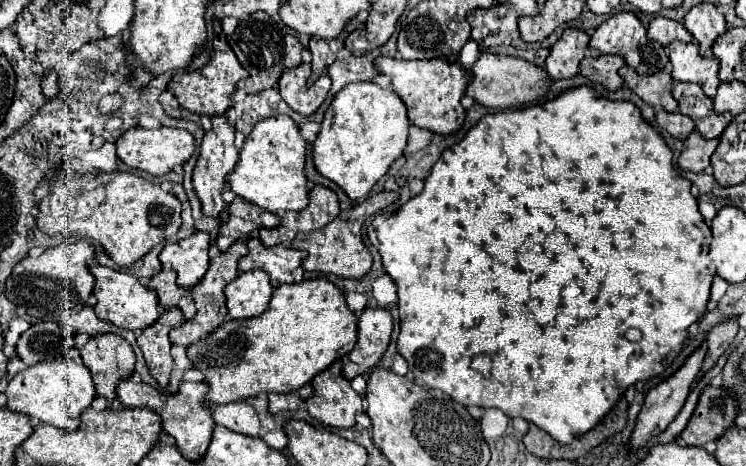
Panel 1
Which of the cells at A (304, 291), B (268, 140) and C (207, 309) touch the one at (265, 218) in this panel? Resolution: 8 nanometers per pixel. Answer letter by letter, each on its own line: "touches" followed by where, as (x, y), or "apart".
A: apart
B: touches (257, 205)
C: touches (230, 245)

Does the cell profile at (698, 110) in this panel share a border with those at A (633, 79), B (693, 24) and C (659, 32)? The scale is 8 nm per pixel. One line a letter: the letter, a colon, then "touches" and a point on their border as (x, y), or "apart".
A: touches (674, 97)
B: apart
C: apart

